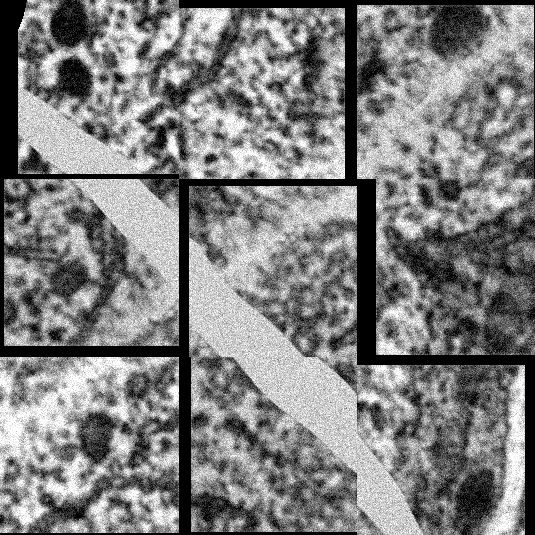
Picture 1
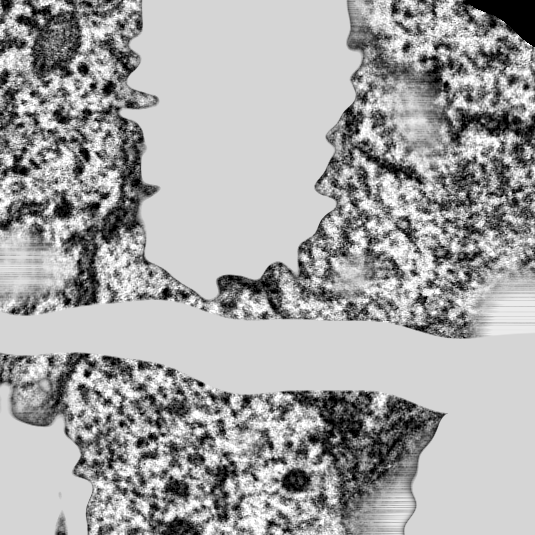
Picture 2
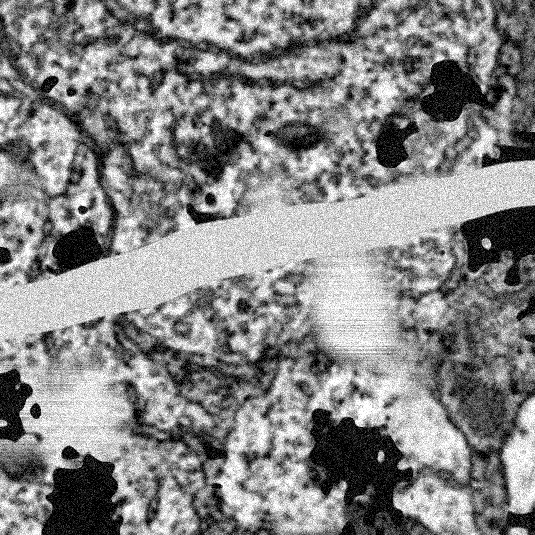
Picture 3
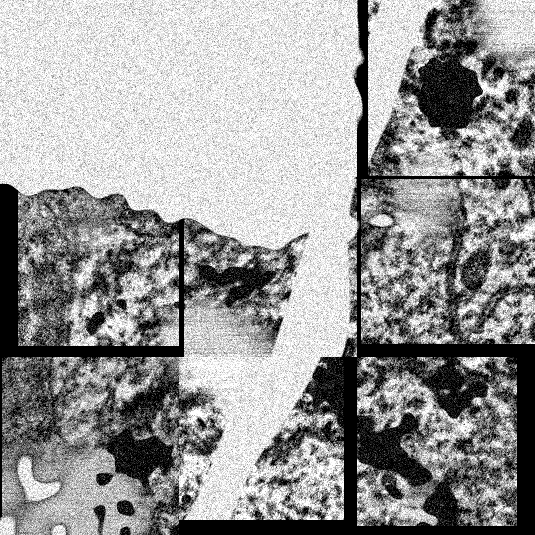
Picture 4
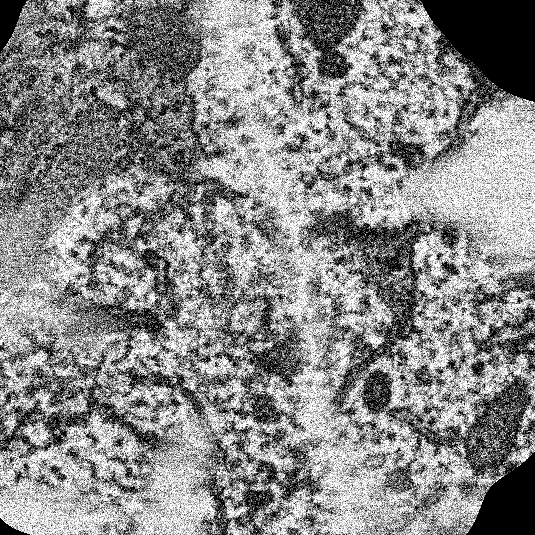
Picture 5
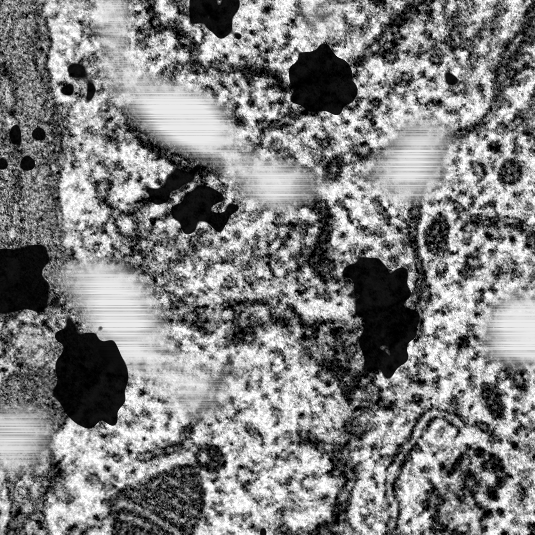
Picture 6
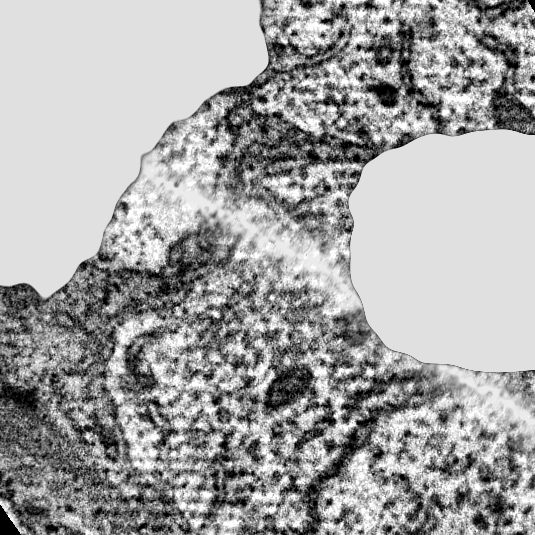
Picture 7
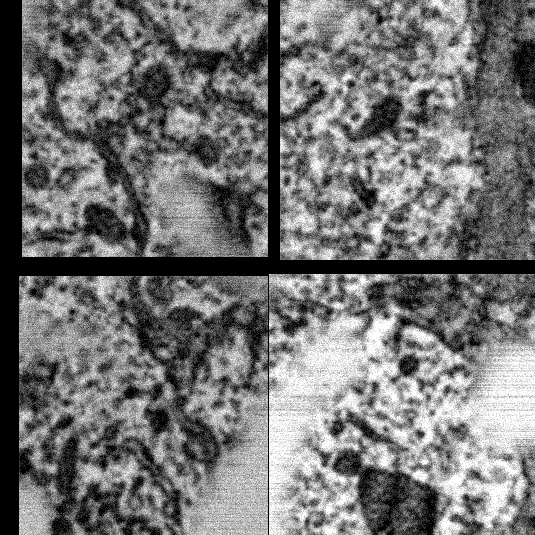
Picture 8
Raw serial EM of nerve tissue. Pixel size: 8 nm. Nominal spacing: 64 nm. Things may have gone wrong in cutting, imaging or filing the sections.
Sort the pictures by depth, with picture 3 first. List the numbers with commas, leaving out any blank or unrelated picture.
3, 7, 4, 6, 5, 8, 2, 1

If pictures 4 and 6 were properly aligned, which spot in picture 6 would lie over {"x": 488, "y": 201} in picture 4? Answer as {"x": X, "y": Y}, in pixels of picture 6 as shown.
{"x": 449, "y": 318}

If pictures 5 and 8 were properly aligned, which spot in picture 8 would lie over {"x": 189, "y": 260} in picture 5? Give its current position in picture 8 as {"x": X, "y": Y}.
{"x": 355, "y": 219}

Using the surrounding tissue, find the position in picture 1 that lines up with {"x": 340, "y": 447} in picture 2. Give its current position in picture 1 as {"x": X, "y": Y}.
{"x": 442, "y": 244}

